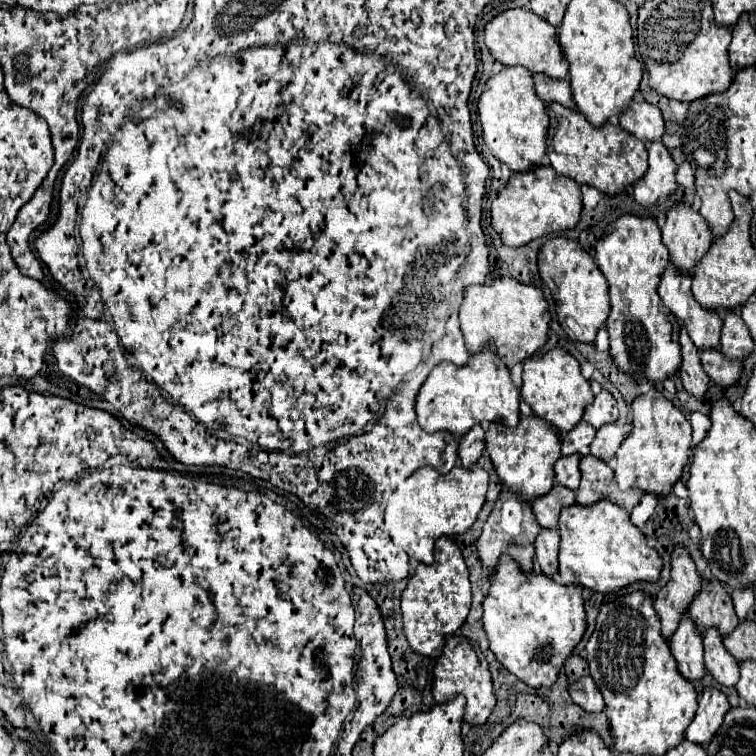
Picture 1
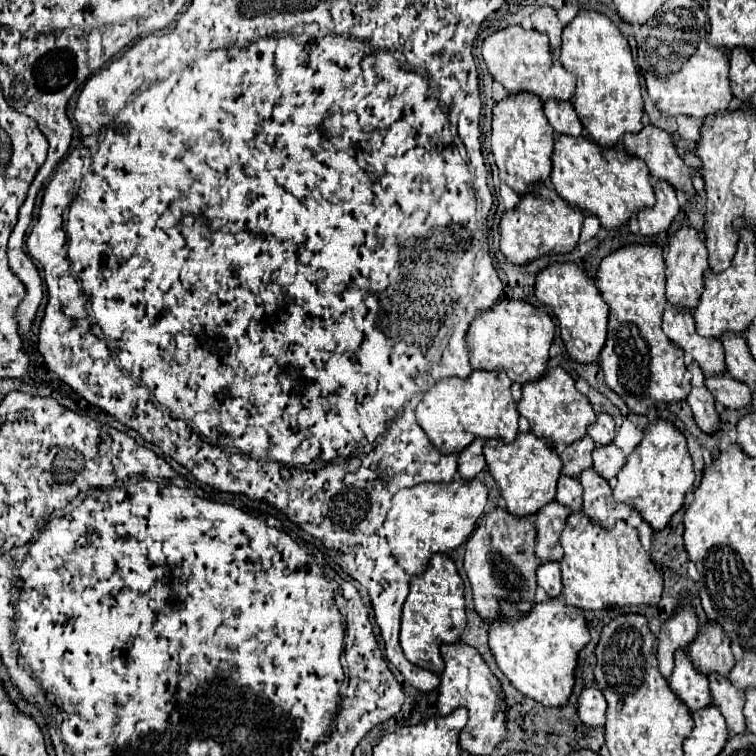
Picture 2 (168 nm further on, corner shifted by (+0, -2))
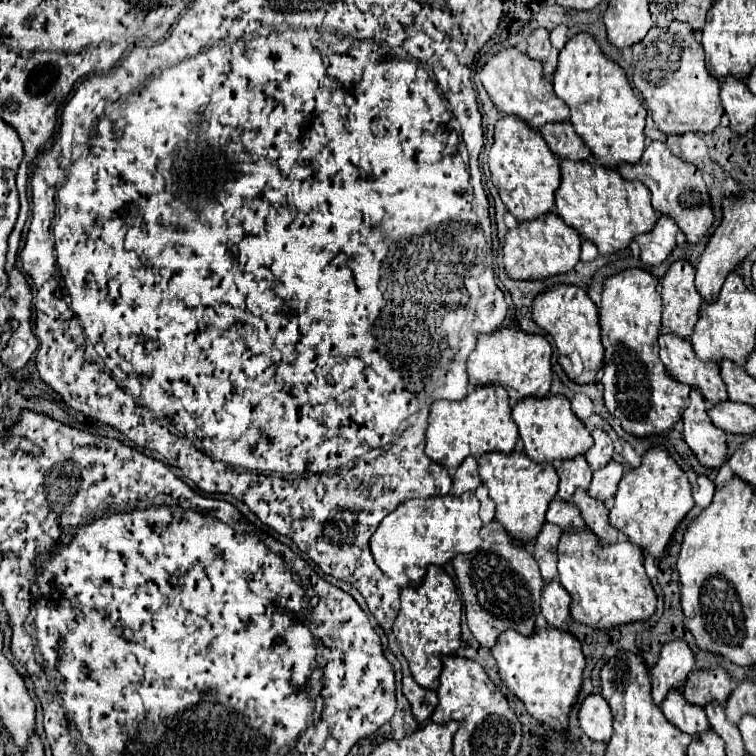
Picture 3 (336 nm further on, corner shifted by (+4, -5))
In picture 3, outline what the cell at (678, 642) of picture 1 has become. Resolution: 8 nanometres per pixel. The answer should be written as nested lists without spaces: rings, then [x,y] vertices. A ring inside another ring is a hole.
[[[681,690],[669,692],[667,700],[661,704],[661,712],[667,722],[671,722],[675,728],[689,736],[709,730],[705,710],[701,706],[687,706],[687,702],[683,702]]]

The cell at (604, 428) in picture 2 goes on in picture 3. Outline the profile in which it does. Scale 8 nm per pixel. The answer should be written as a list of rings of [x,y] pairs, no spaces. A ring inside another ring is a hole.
[[[601,428],[593,430],[591,436],[593,436],[595,444],[593,444],[593,448],[585,454],[585,460],[589,462],[589,468],[595,472],[595,470],[603,468],[605,464],[609,464],[609,462],[613,460],[613,442],[611,442],[611,438],[607,436],[607,432],[601,430]]]

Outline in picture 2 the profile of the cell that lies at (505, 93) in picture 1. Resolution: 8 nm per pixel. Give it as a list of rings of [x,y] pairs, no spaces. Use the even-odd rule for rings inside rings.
[[[521,91],[517,95],[507,95],[493,107],[491,121],[491,151],[499,167],[499,177],[515,193],[523,195],[533,191],[537,183],[543,183],[551,173],[551,153],[553,153],[553,127],[543,115],[543,103],[537,95]]]

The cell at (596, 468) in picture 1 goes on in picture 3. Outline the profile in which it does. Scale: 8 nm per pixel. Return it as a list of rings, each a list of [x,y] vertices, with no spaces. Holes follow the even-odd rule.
[[[577,490],[573,494],[571,502],[579,508],[579,512],[581,512],[587,528],[599,538],[599,544],[601,546],[617,542],[617,530],[611,530],[611,524],[607,520],[609,510],[605,508],[603,502],[591,498],[585,490]]]

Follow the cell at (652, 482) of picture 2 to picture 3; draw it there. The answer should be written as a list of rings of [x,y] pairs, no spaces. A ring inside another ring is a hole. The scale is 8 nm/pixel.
[[[657,446],[643,456],[639,468],[625,472],[625,476],[621,478],[613,508],[609,512],[609,522],[641,550],[649,552],[653,558],[663,558],[667,544],[675,534],[675,528],[681,524],[691,508],[693,498],[687,474],[677,466],[677,462],[669,456],[665,448]]]

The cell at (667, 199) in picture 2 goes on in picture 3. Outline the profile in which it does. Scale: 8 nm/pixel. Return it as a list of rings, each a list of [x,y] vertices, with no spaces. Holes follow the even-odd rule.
[[[659,216],[655,230],[651,230],[651,234],[639,236],[637,244],[641,248],[641,262],[647,266],[657,266],[661,264],[675,248],[675,236],[677,236],[679,228],[671,222],[671,218],[663,218]]]

